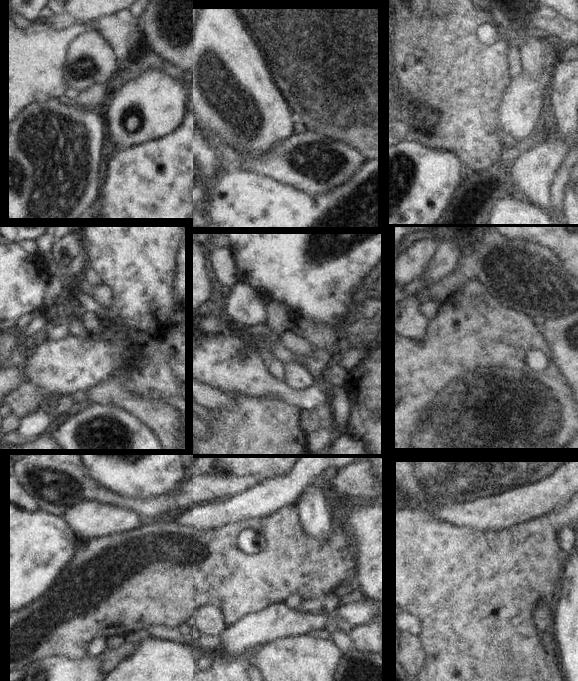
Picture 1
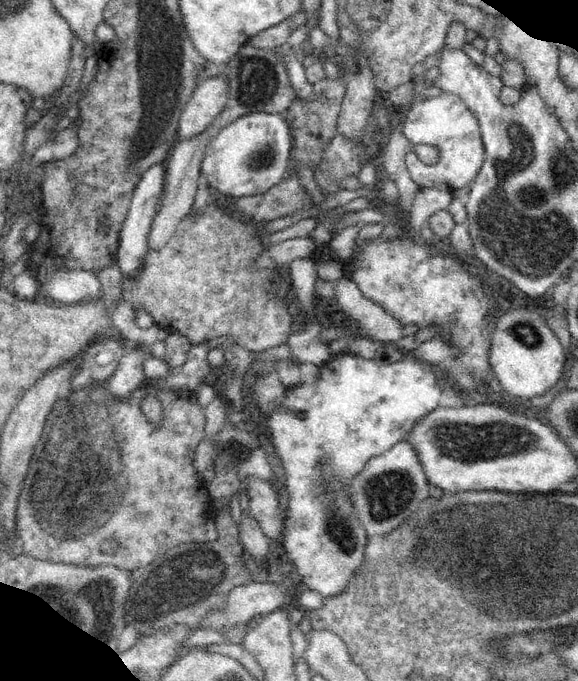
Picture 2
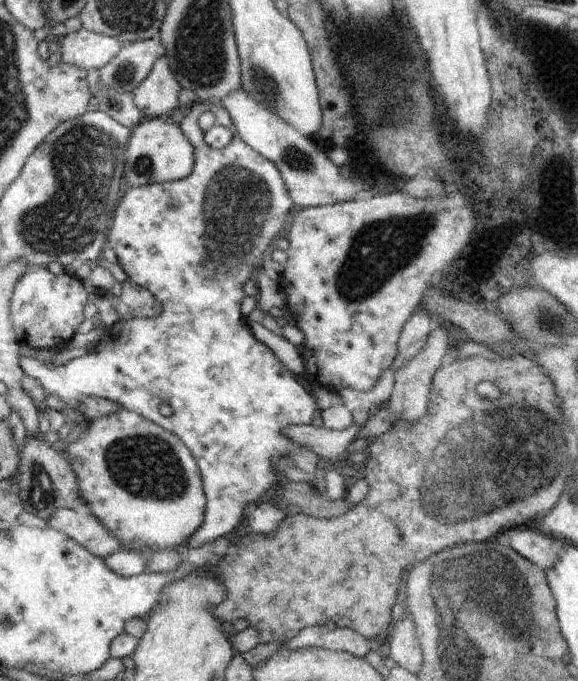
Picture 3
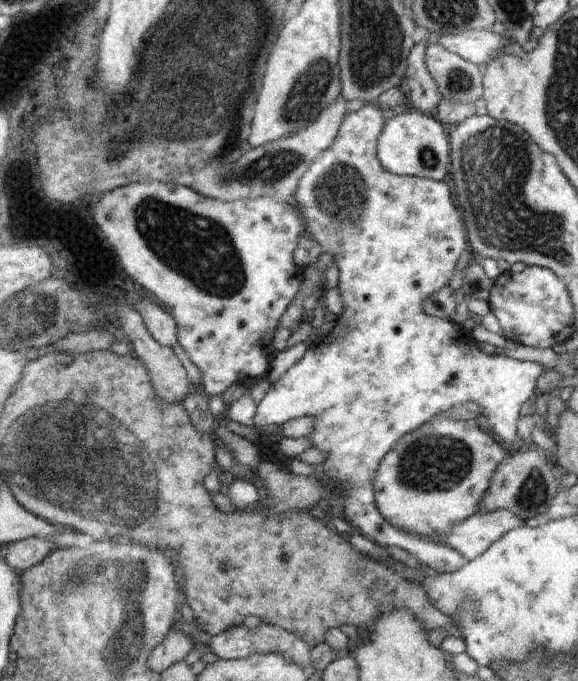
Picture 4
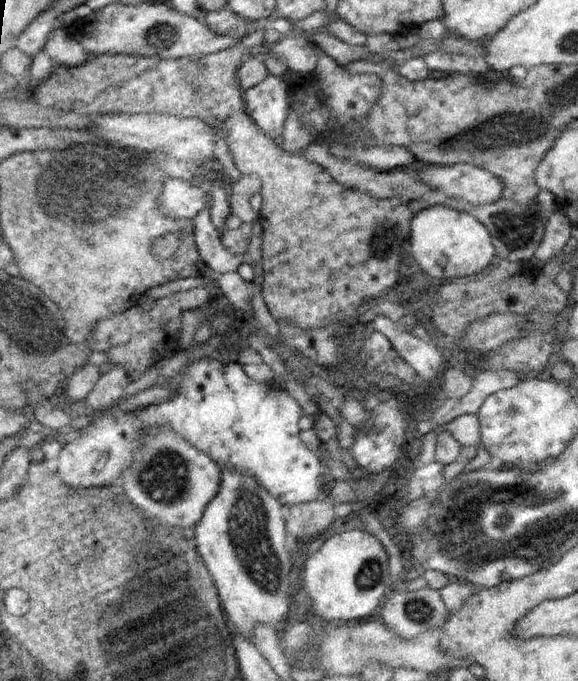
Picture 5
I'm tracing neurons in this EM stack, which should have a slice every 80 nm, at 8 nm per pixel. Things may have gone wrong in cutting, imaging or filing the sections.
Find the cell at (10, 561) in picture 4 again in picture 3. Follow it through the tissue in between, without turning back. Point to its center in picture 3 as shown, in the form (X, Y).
(543, 551)

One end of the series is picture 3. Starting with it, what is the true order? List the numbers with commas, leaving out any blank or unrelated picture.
3, 4, 1, 2, 5

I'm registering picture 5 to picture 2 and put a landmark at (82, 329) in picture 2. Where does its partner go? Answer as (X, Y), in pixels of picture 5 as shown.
(231, 142)

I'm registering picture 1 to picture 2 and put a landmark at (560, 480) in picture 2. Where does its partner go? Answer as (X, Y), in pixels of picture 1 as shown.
(228, 24)

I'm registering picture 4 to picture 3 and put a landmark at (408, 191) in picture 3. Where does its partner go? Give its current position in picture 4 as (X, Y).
(169, 191)

